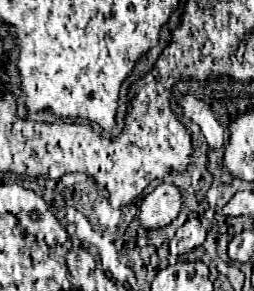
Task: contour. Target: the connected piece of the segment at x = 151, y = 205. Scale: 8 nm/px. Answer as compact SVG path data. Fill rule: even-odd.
M160 184L154 192L150 192L140 206L140 224L146 230L168 226L176 220L182 208L180 190L174 184Z

